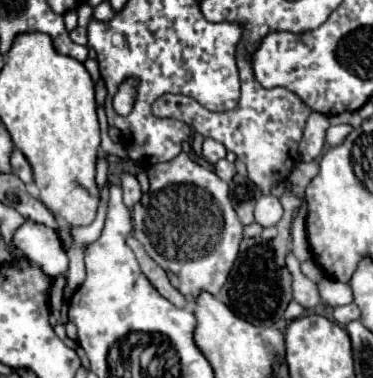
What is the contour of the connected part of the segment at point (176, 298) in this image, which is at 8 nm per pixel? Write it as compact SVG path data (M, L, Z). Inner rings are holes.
M133 236L127 238L127 246L133 250L133 254L135 254L135 258L137 258L143 274L145 274L145 276L149 278L149 282L157 288L157 292L159 292L163 298L167 298L171 304L175 304L177 308L185 308L187 298L185 298L179 290L175 290L175 288L171 286L171 282L169 282L169 278L167 278L167 272L143 250L143 246L141 246Z

